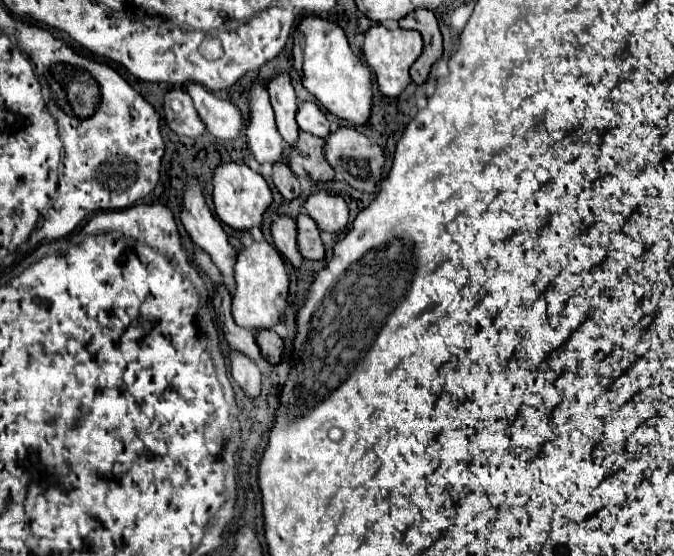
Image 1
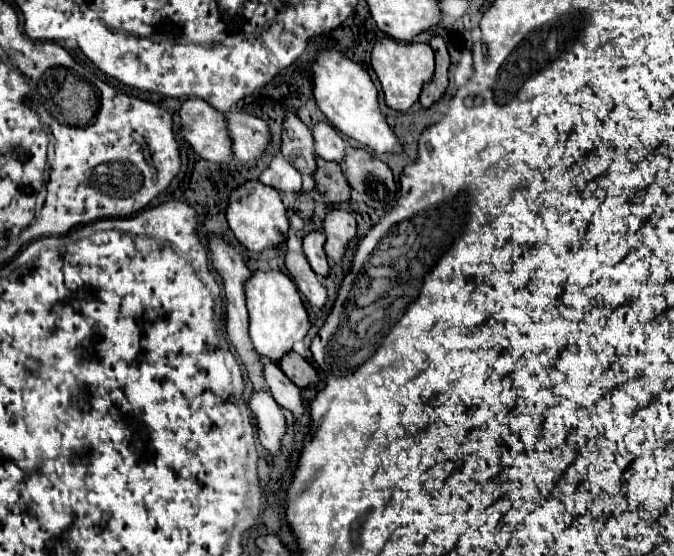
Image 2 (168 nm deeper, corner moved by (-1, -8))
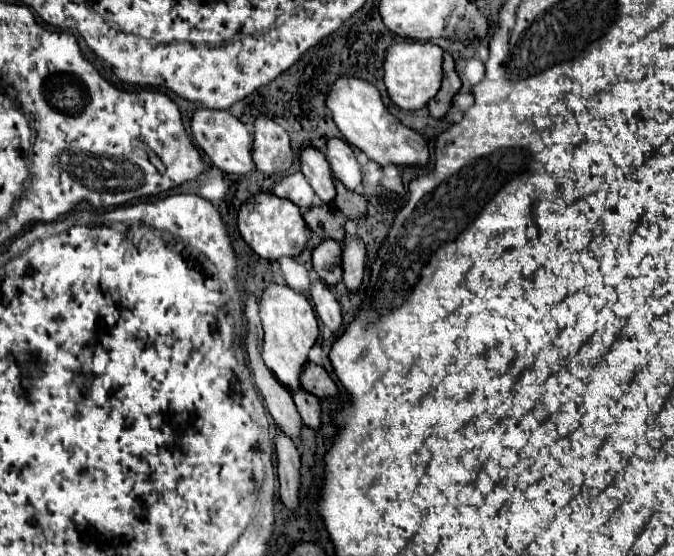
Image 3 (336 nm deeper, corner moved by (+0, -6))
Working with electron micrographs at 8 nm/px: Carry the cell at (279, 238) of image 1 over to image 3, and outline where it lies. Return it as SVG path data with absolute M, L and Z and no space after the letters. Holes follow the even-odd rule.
M314 281L310 287L310 297L314 303L314 309L318 313L318 317L322 319L322 323L330 329L330 331L338 331L342 325L342 311L338 301L334 299L332 291L322 285L322 281Z

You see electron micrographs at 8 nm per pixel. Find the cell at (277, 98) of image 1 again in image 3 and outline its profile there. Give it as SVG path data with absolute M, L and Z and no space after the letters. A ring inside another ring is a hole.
M302 149L302 153L300 153L300 169L302 169L304 177L308 179L308 183L312 185L312 189L316 191L316 195L326 205L330 205L334 201L336 187L334 187L332 169L328 167L328 161L326 161L324 153L316 151L316 149Z

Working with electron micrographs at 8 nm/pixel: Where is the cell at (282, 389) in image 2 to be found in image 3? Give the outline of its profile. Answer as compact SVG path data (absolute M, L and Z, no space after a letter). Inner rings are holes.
M294 391L292 399L298 407L298 413L300 413L304 425L314 429L314 431L320 431L320 427L322 427L322 421L320 421L322 405L320 405L320 401L314 395L310 395L308 391Z

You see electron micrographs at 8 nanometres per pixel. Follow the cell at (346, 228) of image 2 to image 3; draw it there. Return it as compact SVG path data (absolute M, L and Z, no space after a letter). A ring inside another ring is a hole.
M346 233L344 239L344 285L348 287L350 293L358 293L362 281L364 281L364 271L366 271L366 247L358 237L350 237Z

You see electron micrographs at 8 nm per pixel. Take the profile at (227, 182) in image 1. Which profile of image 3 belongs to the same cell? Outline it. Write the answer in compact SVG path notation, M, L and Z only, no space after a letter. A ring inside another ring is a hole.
M260 193L246 201L238 213L238 229L254 253L270 261L278 261L280 257L298 257L304 251L310 235L302 211L288 199L280 199L274 193Z

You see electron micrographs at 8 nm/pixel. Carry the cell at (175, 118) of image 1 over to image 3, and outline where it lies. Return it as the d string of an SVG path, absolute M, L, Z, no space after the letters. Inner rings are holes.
M200 107L192 117L192 135L198 147L210 157L212 165L216 165L218 169L234 175L248 175L252 169L256 169L252 161L252 139L246 127L228 111L212 111Z

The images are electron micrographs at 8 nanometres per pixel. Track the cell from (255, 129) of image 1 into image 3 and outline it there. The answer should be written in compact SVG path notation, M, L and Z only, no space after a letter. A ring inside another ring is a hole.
M300 171L280 179L280 183L274 187L272 193L282 197L282 199L288 199L288 201L296 203L302 211L308 211L310 207L316 205L316 193Z

